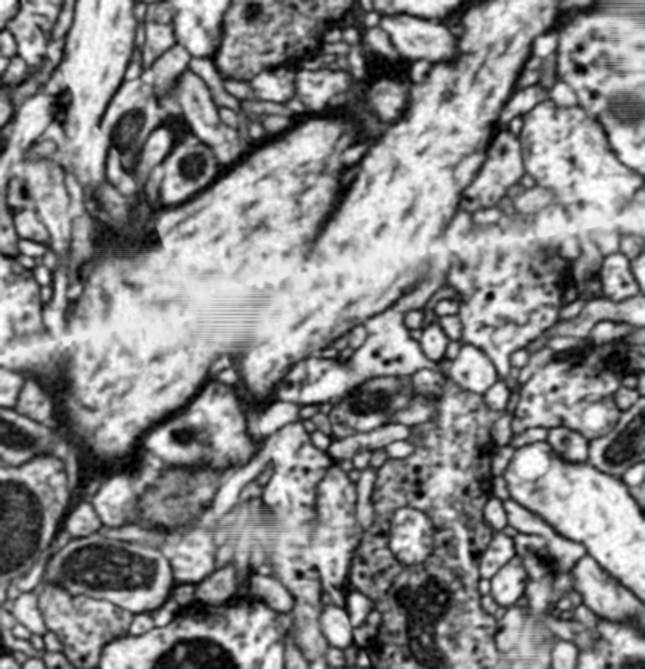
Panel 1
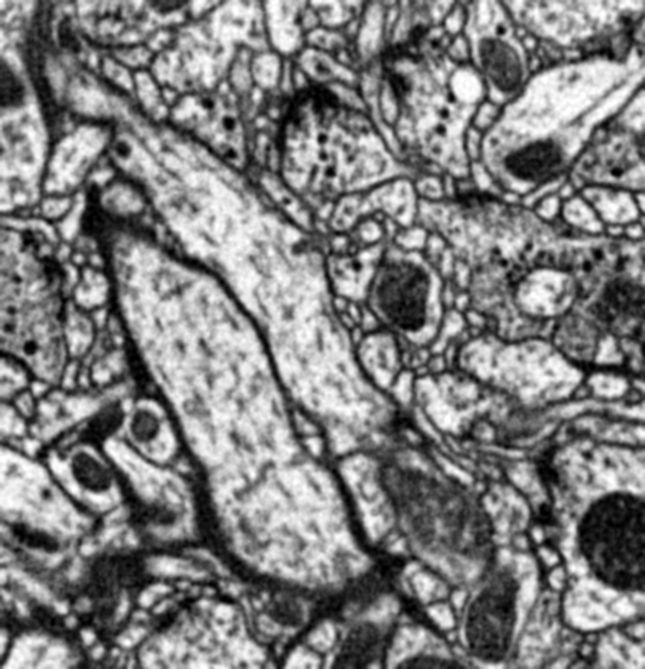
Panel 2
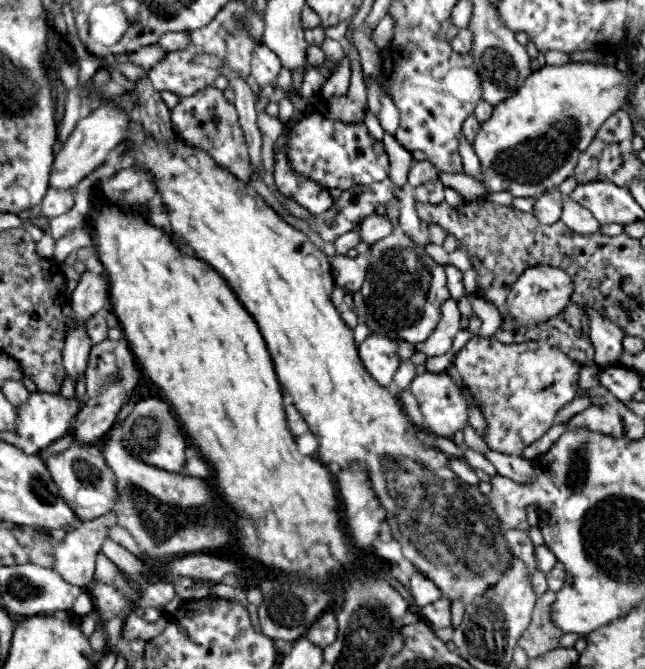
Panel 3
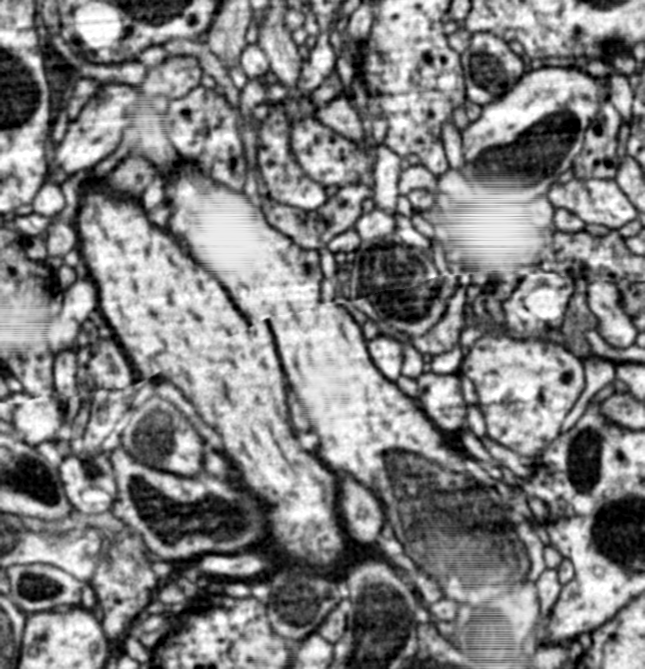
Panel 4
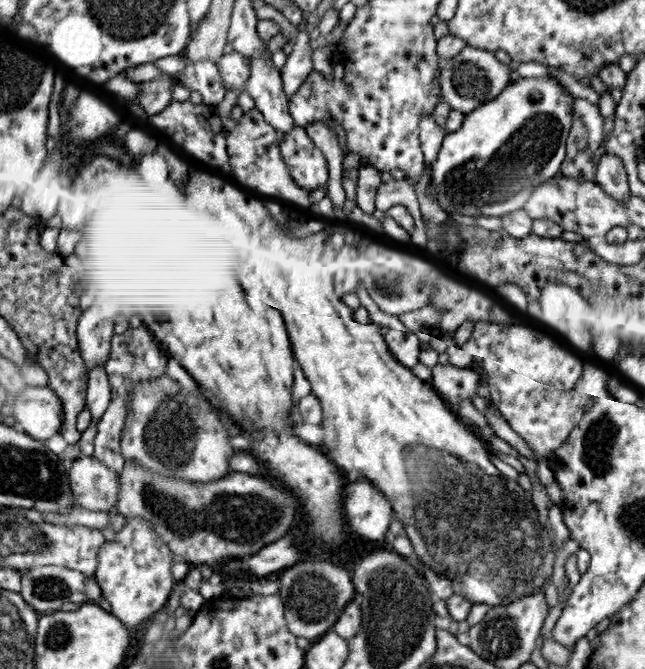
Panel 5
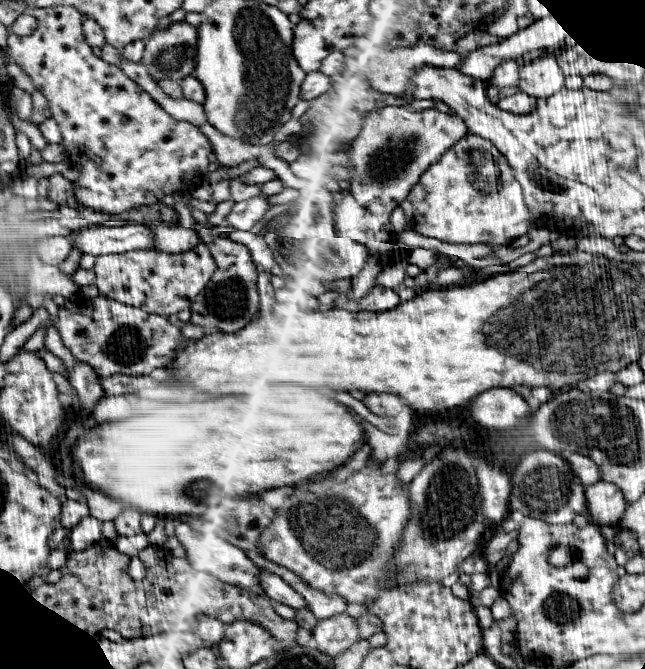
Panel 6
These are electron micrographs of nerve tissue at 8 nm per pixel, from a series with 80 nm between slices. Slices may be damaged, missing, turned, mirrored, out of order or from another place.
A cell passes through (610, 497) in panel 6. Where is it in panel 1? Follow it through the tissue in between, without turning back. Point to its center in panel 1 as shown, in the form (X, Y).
(1, 387)

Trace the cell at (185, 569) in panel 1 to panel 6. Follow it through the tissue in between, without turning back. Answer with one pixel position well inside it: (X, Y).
(587, 165)

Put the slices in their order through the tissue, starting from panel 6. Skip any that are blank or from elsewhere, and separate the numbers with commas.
6, 5, 4, 3, 2, 1

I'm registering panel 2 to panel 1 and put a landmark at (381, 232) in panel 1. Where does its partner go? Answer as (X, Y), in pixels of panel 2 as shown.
(243, 245)

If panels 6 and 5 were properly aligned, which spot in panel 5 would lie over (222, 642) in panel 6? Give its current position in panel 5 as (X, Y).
(20, 389)

